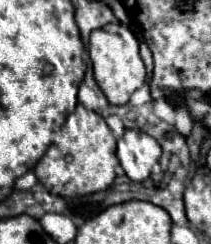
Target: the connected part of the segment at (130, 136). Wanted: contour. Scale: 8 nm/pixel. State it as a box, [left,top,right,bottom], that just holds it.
[117,129,161,183]

